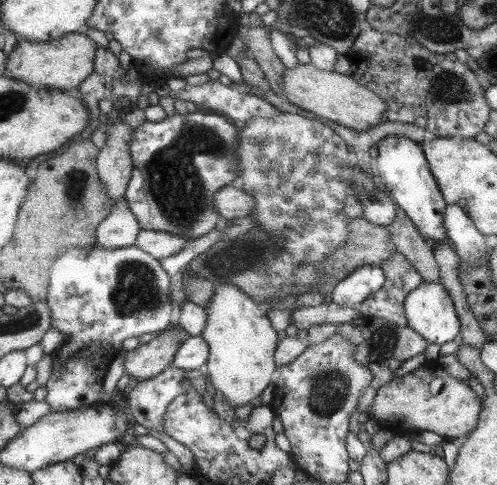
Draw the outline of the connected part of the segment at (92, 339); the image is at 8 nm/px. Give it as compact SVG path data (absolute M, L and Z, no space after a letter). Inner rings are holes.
M129 245L123 248L87 248L67 249L50 265L49 288L46 305L50 307L51 328L65 334L63 344L50 356L51 375L45 384L44 402L50 413L61 413L90 406L95 403L101 382L97 378L105 376L105 368L122 348L128 338L151 334L165 330L171 324L171 302L169 302L169 276L161 270L157 259L139 247Z

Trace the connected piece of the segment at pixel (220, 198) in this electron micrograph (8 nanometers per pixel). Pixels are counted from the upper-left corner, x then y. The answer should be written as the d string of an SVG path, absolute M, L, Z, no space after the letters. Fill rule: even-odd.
M233 180L214 194L214 207L221 221L247 217L253 209L253 198L243 193L239 180Z

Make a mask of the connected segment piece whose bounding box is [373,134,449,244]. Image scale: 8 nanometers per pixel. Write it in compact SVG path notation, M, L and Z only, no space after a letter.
M393 134L383 136L376 148L377 156L373 160L373 167L389 190L393 202L403 209L426 243L449 244L443 227L443 208L446 201L442 197L437 179L431 175L429 163L420 146L403 135Z

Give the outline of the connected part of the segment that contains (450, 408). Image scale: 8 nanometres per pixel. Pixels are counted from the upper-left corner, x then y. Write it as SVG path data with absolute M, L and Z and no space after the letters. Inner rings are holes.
M427 362L425 366L413 370L400 378L394 378L389 383L378 388L373 403L370 405L371 418L382 430L390 431L393 436L407 435L411 431L429 431L439 435L443 440L467 437L477 425L479 400L477 396L459 380L452 378L435 362Z

